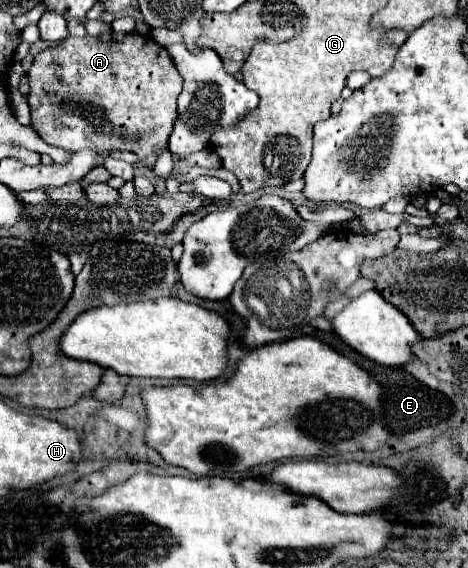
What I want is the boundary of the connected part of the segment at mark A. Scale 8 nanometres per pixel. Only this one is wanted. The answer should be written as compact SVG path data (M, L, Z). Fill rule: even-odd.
M111 31L107 35L83 39L69 35L59 47L43 49L29 69L29 85L31 93L27 101L31 103L31 121L45 143L69 151L131 151L139 157L143 167L153 169L157 157L167 149L167 141L177 119L177 97L183 81L167 51L151 37Z

